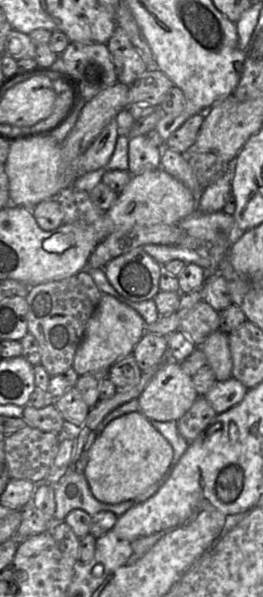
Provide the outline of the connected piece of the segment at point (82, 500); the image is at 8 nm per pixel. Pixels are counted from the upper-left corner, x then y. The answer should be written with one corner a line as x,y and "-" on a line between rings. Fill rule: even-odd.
67,470
53,486
56,510
54,522
64,522
67,514
75,509
87,512
90,516
101,511
109,511
121,516
131,507
133,499
119,504
106,504
98,501
92,494
84,473

